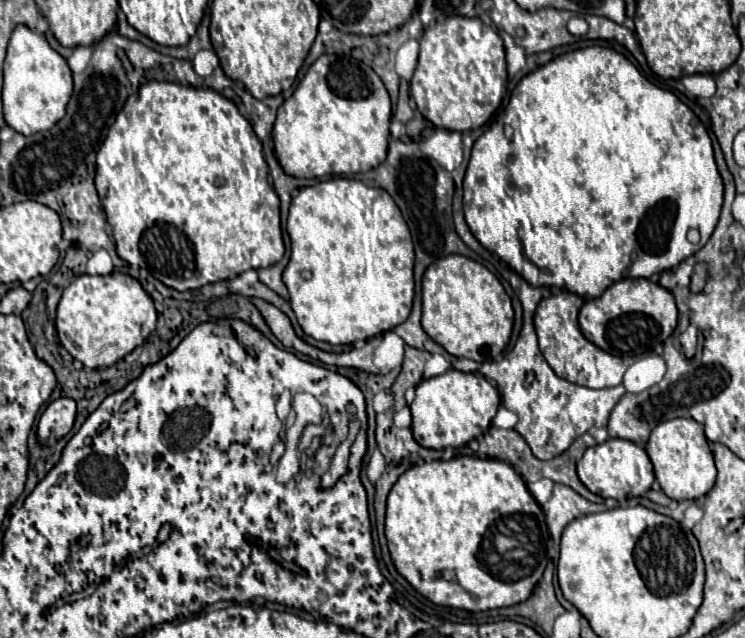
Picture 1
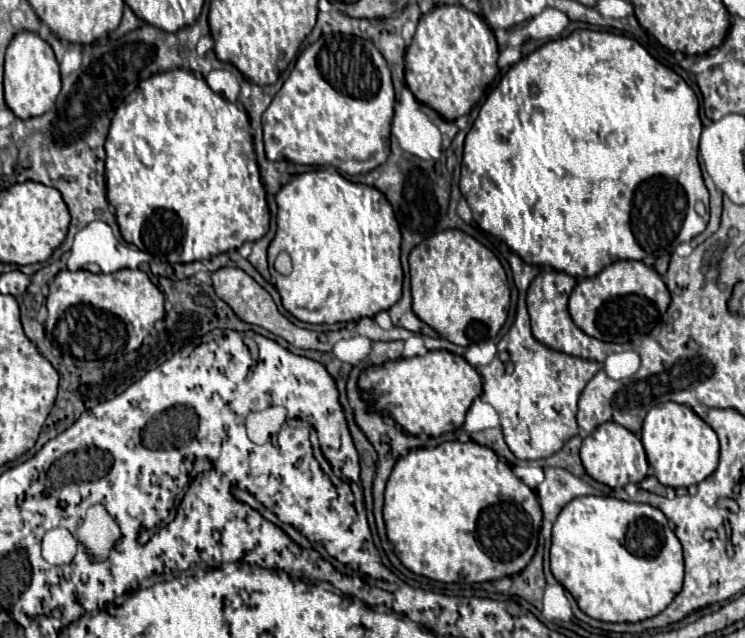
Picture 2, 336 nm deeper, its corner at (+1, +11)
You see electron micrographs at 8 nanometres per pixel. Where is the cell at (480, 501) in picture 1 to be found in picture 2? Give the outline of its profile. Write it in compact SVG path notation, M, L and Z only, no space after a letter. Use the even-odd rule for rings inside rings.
M444 442L436 448L412 450L396 462L386 484L384 522L400 562L414 574L446 584L494 582L522 572L536 552L540 520L542 512L536 492L492 448L476 442Z

